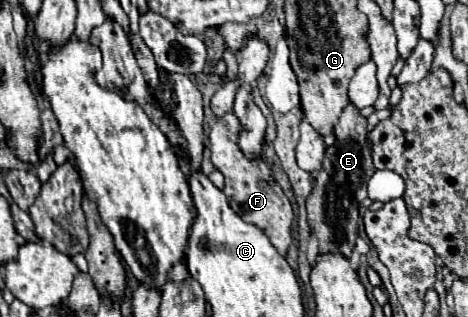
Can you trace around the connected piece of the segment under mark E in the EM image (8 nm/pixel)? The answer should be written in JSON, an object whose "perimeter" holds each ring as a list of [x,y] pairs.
{"perimeter":[[[347,104],[339,122],[333,130],[335,144],[325,150],[323,168],[315,174],[313,190],[307,198],[309,226],[315,230],[319,240],[319,252],[341,252],[351,256],[357,238],[357,220],[359,220],[359,202],[367,198],[367,182],[375,172],[371,162],[371,148],[367,144],[367,118]]]}

